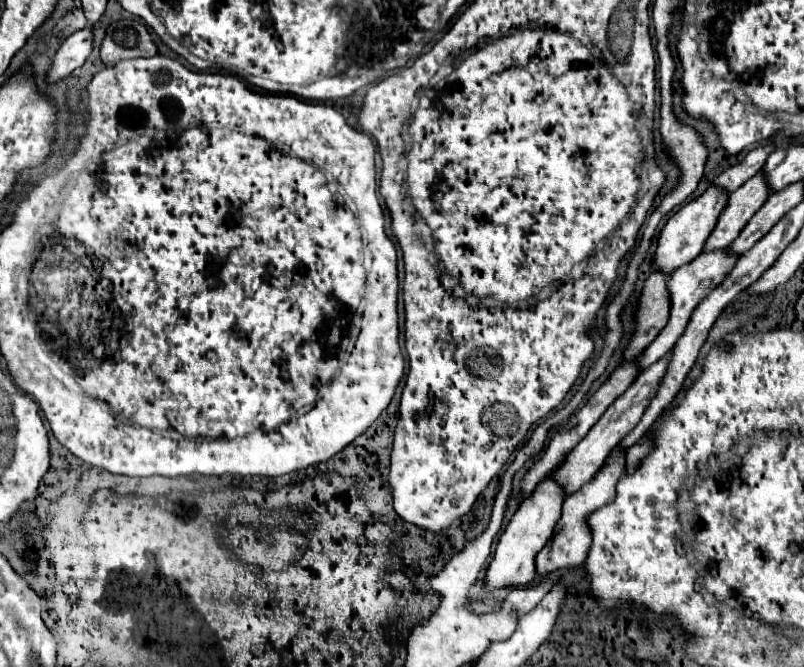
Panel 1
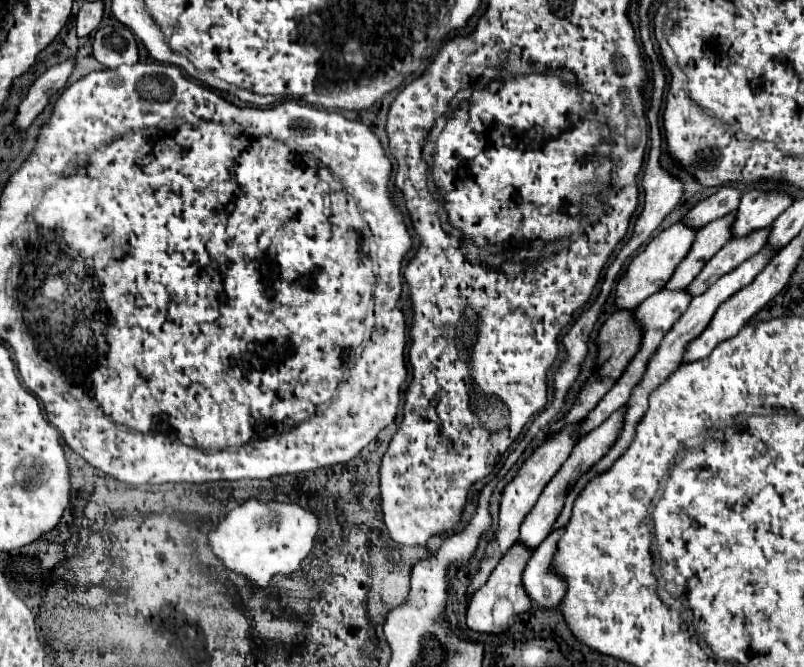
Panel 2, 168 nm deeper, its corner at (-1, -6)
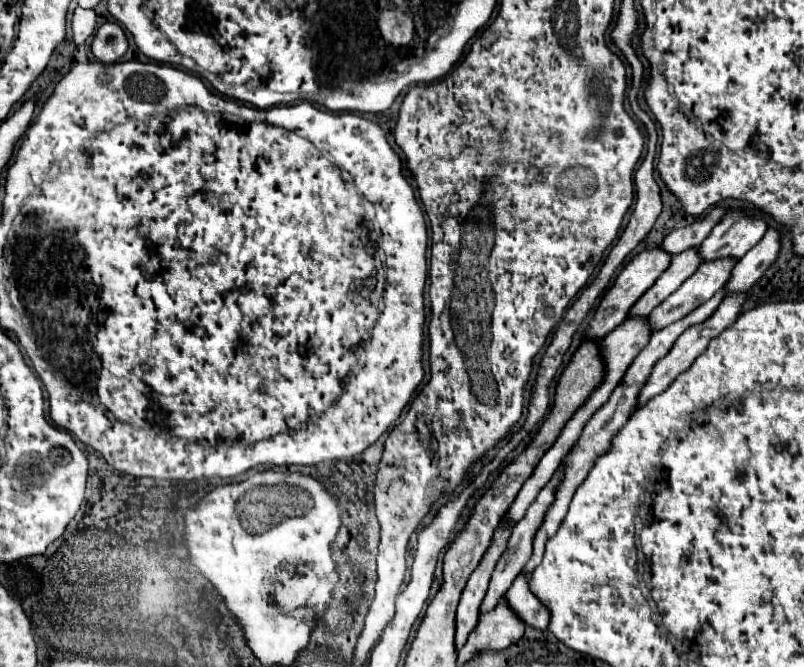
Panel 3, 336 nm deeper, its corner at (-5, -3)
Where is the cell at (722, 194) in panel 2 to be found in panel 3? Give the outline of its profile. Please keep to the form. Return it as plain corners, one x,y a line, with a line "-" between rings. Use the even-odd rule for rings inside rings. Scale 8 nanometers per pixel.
716,206
704,220
698,220
694,224
688,224
684,228
678,228
674,232
670,232
664,240
662,240
662,250
666,250
670,256
676,256
688,248
696,248
702,244
702,240
710,234
710,230
718,224
718,220
724,216
724,208

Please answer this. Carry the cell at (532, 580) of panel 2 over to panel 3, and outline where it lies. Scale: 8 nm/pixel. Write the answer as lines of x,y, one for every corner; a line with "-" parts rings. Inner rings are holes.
520,574
514,580
514,584
510,586
510,590
506,592
506,604
510,606
510,610
514,610
514,614
526,626
532,626
536,630
544,630
548,626
550,614
540,604
540,600
528,590
528,578
526,576

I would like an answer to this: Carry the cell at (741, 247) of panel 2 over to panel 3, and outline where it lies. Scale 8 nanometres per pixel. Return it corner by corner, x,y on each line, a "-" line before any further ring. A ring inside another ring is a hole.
724,258
718,262
704,262
676,292
672,292
656,310
650,312
648,324
652,332
670,326
672,322
690,314
700,304
708,302
730,278
732,266
734,266
732,258

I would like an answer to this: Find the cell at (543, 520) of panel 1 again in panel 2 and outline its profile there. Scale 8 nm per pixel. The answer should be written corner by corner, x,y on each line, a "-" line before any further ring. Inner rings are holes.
518,541
508,549
508,553
490,573
482,589
478,589
478,593
474,593
470,599
468,621
466,621
470,629
480,631
480,633
502,633
516,621
520,613
530,609
532,601
530,597
526,597
526,591
522,589
522,569
526,567
526,561
530,559
530,553
534,553
534,549
522,549

